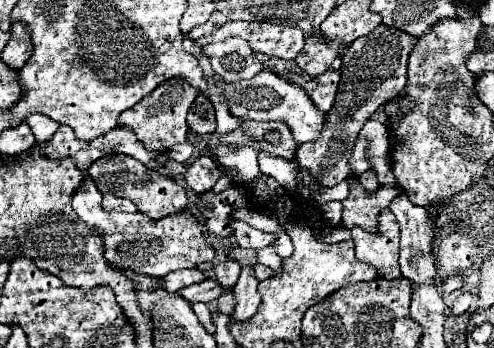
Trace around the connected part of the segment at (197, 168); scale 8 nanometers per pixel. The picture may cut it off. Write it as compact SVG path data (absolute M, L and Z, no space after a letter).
M199 155L187 169L185 181L195 193L207 193L209 189L215 187L217 179L221 177L219 165L209 157L209 155Z

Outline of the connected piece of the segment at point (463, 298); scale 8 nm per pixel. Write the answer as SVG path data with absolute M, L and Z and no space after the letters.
M467 291L463 292L462 295L453 303L453 307L451 307L451 311L453 311L453 315L457 317L457 315L461 315L461 313L468 312L473 302L473 295Z

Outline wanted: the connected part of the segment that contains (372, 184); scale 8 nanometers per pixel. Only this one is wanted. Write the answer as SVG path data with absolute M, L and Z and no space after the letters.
M369 169L369 171L361 173L361 175L359 175L359 181L361 181L361 185L363 185L363 187L365 187L369 193L373 193L373 191L377 191L377 189L379 189L377 173L375 173L373 169Z

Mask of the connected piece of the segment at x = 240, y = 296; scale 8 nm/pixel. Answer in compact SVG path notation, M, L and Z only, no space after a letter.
M245 265L241 267L241 275L239 275L239 281L233 289L233 295L237 299L237 307L231 315L233 321L247 321L251 319L255 313L257 313L257 307L259 307L259 291L257 291L257 277L255 277L255 271L251 265Z

